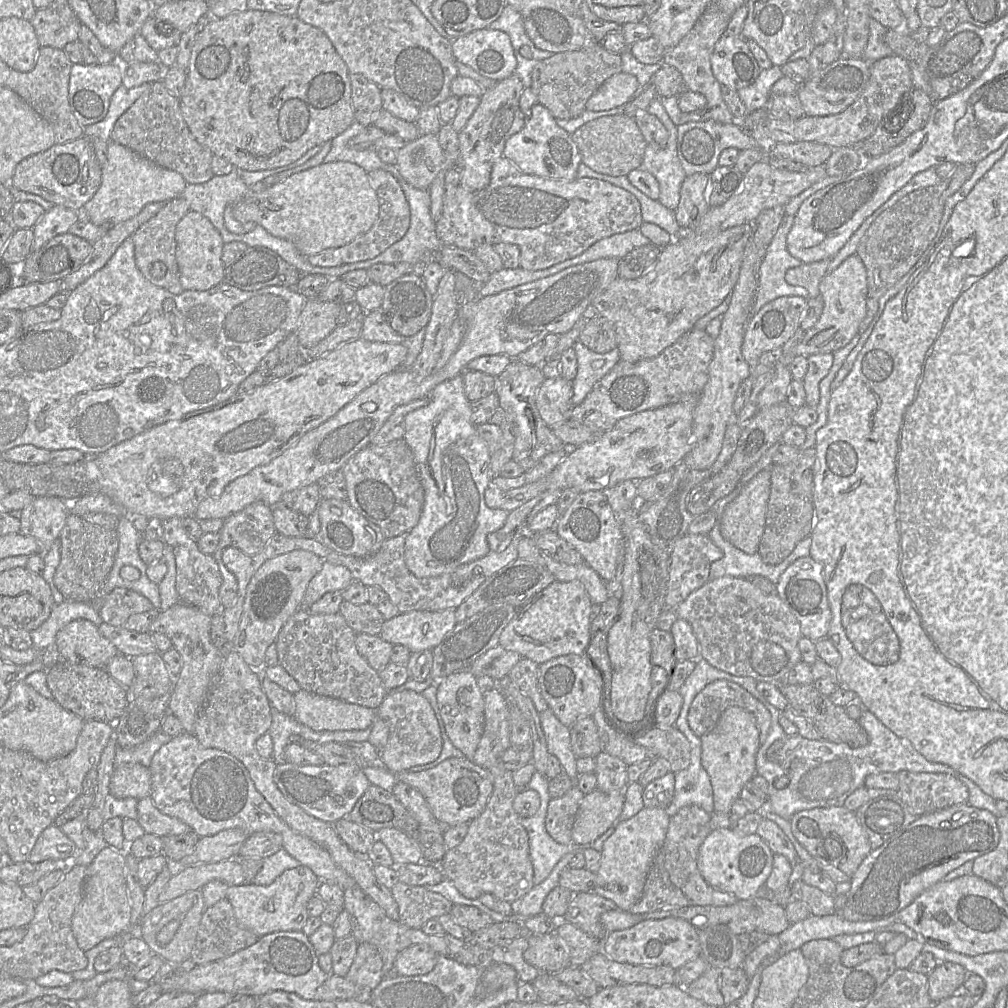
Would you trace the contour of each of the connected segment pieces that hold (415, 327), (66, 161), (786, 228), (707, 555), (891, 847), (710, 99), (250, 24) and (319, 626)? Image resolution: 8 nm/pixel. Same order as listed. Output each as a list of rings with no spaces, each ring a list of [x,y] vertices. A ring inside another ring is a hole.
[[[410,273],[384,287],[380,310],[397,333],[409,338],[427,325],[432,300],[421,276]]]
[[[86,136],[62,144],[55,143],[49,149],[21,160],[9,184],[18,190],[36,194],[55,205],[82,211],[84,204],[98,190],[101,183],[101,166],[91,141]]]
[[[825,178],[819,180],[814,183],[804,191],[802,191],[797,196],[793,197],[785,206],[784,206],[784,215],[781,220],[781,223],[773,236],[765,255],[762,258],[760,269],[759,269],[759,282],[758,288],[756,291],[756,297],[754,299],[754,306],[751,311],[751,316],[754,316],[766,303],[782,297],[782,296],[800,296],[805,299],[808,299],[809,293],[802,286],[790,285],[785,280],[785,274],[788,269],[799,267],[803,264],[803,262],[795,257],[793,257],[789,251],[787,250],[787,235],[793,225],[795,216],[801,206],[801,204],[811,195],[816,193],[817,191],[825,188]]]
[[[687,533],[677,540],[670,554],[669,580],[665,596],[666,609],[674,610],[689,594],[708,582],[711,564],[722,557],[722,550],[706,534]]]
[[[967,802],[918,816],[865,857],[851,876],[845,905],[834,914],[848,921],[887,921],[889,925],[923,891],[965,862],[993,850],[999,840],[997,817]]]
[[[711,3],[679,44],[665,53],[663,63],[676,68],[682,74],[685,89],[701,93],[707,100],[704,109],[691,113],[682,113],[680,125],[687,122],[707,120],[722,124],[737,123],[723,100],[722,85],[714,77],[711,67],[711,57],[715,45],[727,30],[731,17],[731,14],[725,13],[717,4]]]
[[[247,9],[223,18],[207,18],[192,46],[186,70],[186,81],[179,98],[182,117],[198,143],[213,155],[222,157],[239,171],[260,171],[286,166],[295,162],[308,150],[331,141],[345,131],[354,121],[351,100],[351,83],[345,61],[338,54],[327,35],[319,28],[303,22],[298,16],[287,16],[270,11]]]
[[[300,608],[287,620],[277,636],[278,664],[305,691],[377,709],[388,691],[381,682],[379,672],[359,654],[355,637],[356,632],[339,612],[311,614],[309,608]]]

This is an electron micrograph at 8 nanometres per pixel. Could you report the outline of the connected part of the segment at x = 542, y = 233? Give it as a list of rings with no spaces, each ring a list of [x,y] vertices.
[[[505,156],[497,159],[487,187],[469,191],[462,186],[445,189],[443,209],[435,222],[436,235],[443,246],[474,251],[482,244],[515,244],[520,249],[519,267],[542,270],[580,255],[598,240],[639,229],[643,223],[640,203],[627,190],[596,178],[553,179],[526,174]]]

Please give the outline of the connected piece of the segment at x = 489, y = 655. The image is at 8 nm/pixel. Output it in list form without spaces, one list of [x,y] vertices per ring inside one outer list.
[[[500,644],[479,657],[469,671],[475,676],[490,676],[496,681],[507,677],[510,670],[521,659],[521,655],[504,649]]]

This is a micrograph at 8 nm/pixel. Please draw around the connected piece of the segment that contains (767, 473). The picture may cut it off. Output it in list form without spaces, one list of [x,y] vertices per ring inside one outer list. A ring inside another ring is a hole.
[[[766,468],[748,481],[740,494],[725,507],[721,516],[720,532],[723,538],[747,554],[758,552],[760,540],[764,533],[770,487],[771,468]]]

